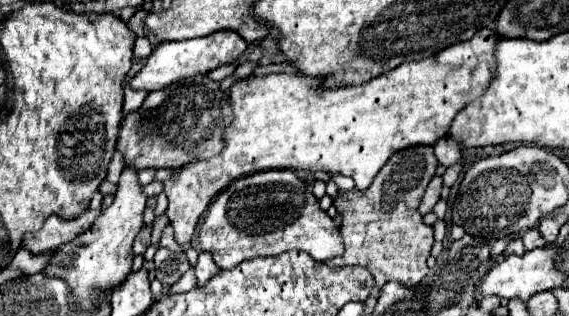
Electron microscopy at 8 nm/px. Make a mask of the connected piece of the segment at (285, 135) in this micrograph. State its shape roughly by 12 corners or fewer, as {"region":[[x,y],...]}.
{"region":[[495,32],[355,88],[229,88],[223,150],[163,182],[175,242],[263,170],[365,190],[491,82]]}

